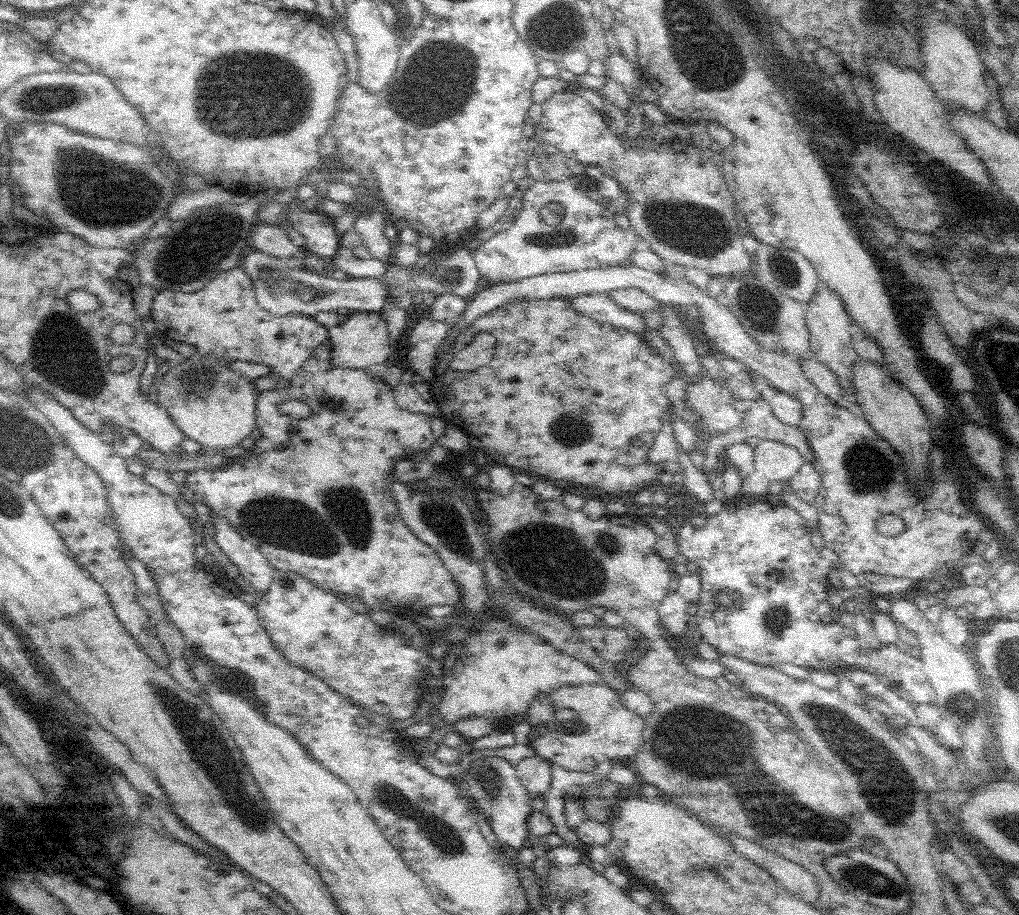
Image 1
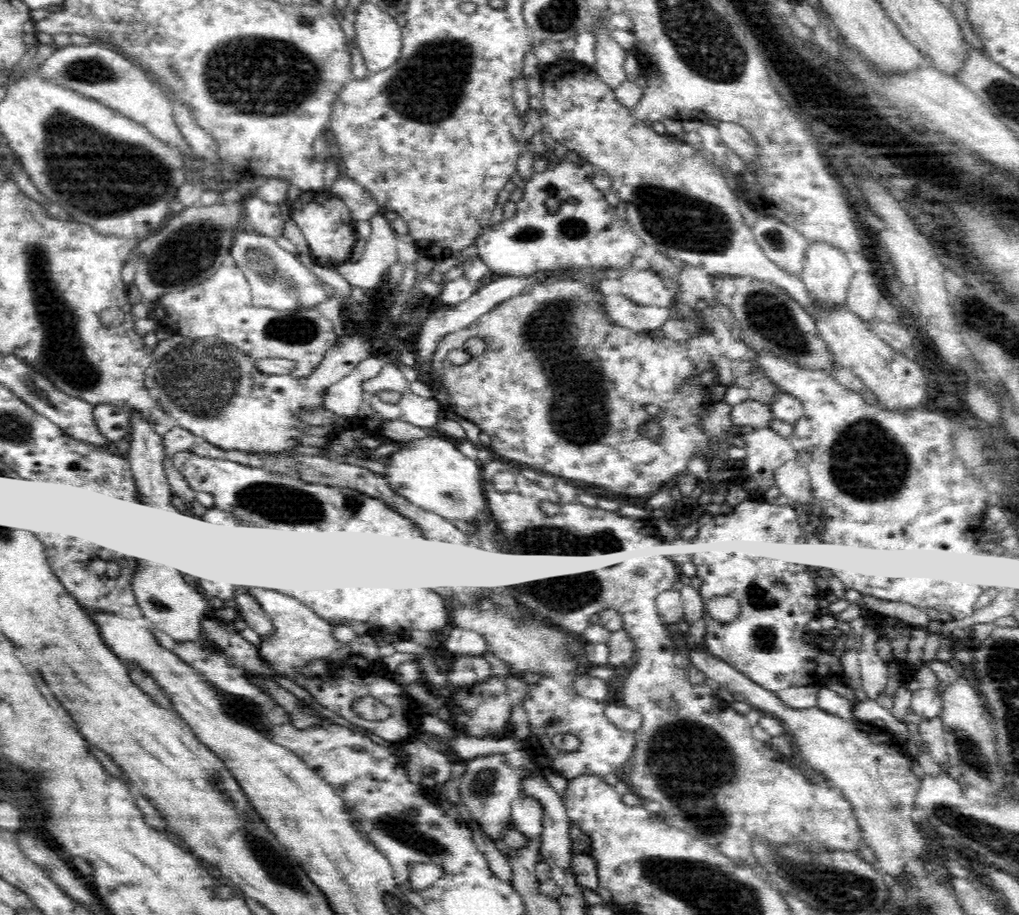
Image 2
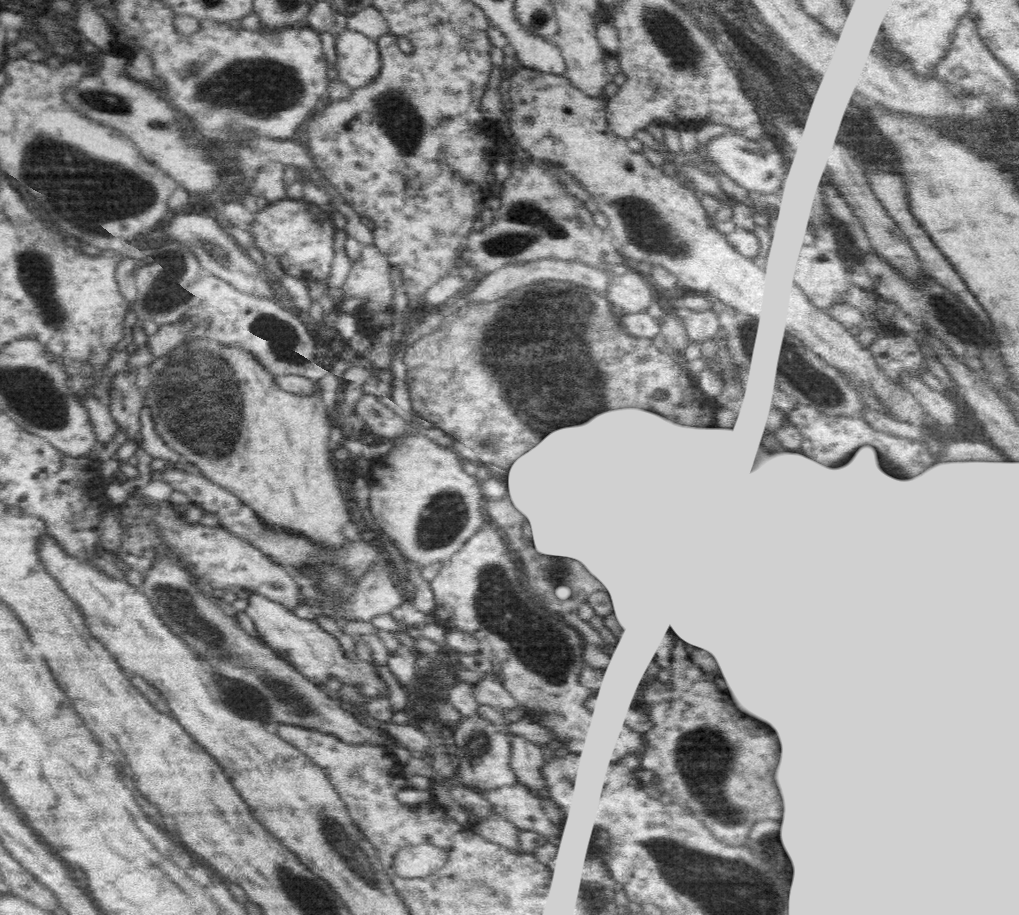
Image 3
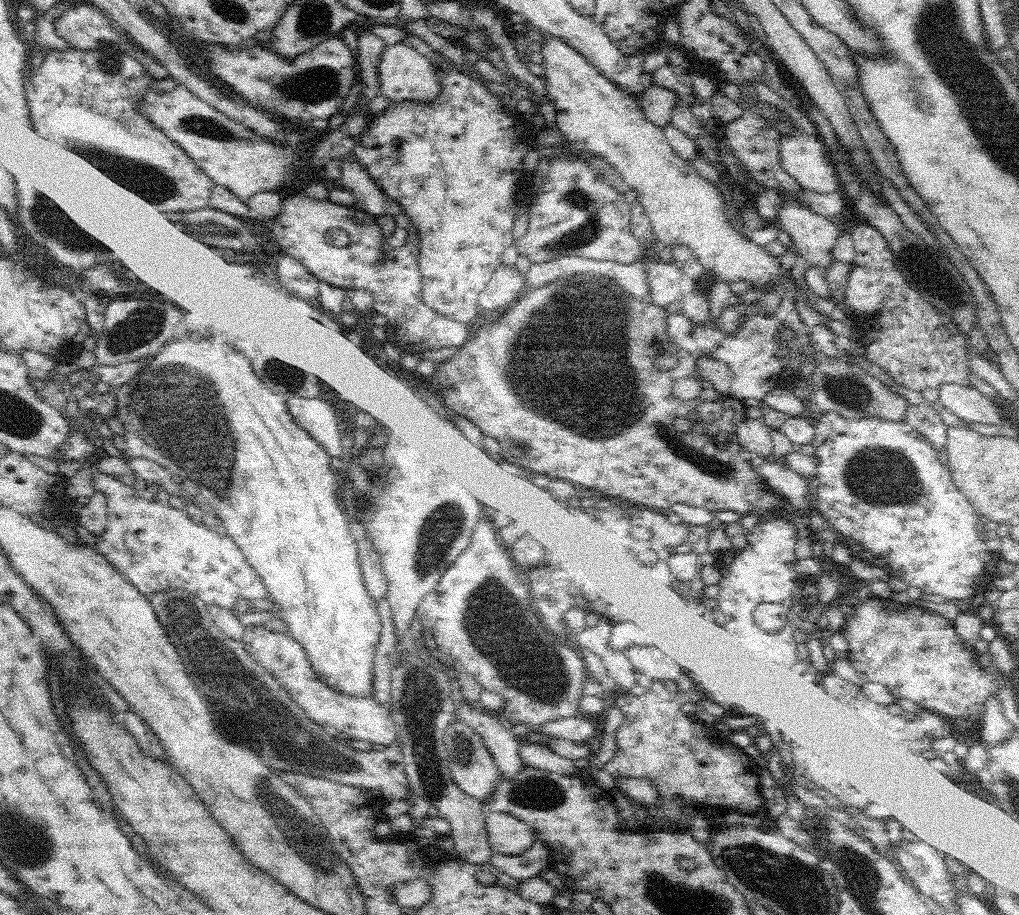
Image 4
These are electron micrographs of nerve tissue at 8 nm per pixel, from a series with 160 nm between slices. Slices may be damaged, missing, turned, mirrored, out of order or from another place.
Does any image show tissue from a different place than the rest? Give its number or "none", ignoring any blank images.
none

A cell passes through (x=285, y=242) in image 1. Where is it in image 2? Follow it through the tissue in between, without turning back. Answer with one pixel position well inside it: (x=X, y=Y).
(x=266, y=218)

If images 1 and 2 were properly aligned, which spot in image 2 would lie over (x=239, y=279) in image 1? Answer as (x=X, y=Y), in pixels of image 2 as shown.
(x=240, y=268)

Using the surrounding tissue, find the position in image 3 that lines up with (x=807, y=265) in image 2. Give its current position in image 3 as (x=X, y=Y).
(x=809, y=283)

